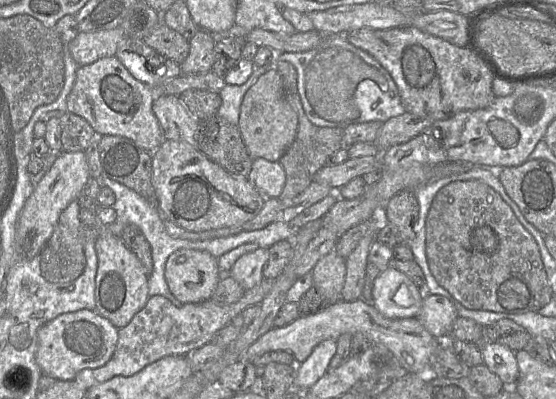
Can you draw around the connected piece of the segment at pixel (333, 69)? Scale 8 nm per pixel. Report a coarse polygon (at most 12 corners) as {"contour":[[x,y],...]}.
{"contour":[[344,35],[274,54],[225,84],[217,117],[237,126],[245,93],[279,60],[294,66],[318,127],[406,112],[394,80]]}

